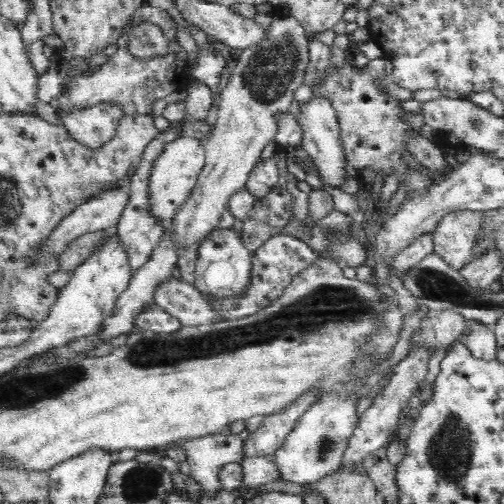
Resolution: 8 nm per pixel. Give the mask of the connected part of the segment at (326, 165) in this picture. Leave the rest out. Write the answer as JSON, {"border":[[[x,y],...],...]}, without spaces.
{"border":[[[323,93],[313,96],[309,101],[300,104],[297,119],[304,131],[304,142],[301,146],[312,157],[321,180],[334,188],[342,188],[342,184],[346,182],[347,158],[342,145],[338,115],[332,101]]]}

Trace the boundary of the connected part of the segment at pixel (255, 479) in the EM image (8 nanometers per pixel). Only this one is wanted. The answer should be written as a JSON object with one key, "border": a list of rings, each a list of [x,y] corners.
{"border":[[[274,452],[264,454],[264,456],[246,457],[241,463],[244,467],[244,486],[247,486],[247,488],[243,486],[242,490],[248,491],[260,484],[266,485],[266,482],[282,480]]]}

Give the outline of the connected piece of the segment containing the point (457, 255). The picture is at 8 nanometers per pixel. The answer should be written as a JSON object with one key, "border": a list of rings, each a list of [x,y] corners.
{"border":[[[458,210],[442,217],[433,235],[433,252],[439,254],[454,268],[464,268],[472,260],[472,248],[478,236],[483,232],[483,211]]]}

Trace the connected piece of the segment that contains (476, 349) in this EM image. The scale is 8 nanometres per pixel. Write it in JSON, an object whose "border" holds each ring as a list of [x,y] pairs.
{"border":[[[467,319],[466,330],[460,343],[466,345],[477,360],[497,359],[497,341],[495,330],[474,319]]]}

